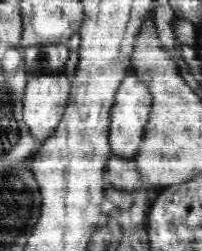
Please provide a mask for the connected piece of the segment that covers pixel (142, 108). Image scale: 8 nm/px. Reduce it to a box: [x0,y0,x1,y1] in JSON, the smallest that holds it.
[109,71,152,159]

